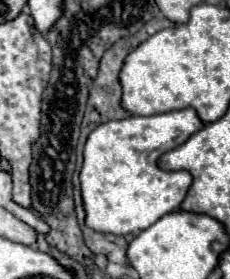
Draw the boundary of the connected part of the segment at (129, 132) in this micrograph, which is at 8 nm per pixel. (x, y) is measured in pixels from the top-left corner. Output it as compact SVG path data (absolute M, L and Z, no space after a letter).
M176 110L176 112L164 112L154 116L128 116L122 120L112 120L96 126L86 144L84 144L84 160L80 168L80 186L82 186L82 200L86 210L86 226L96 232L106 234L132 234L142 232L148 226L152 226L158 218L164 214L176 212L192 184L192 176L188 172L166 172L160 170L156 160L176 146L184 144L194 132L198 132L204 124L200 122L198 114L194 110Z

